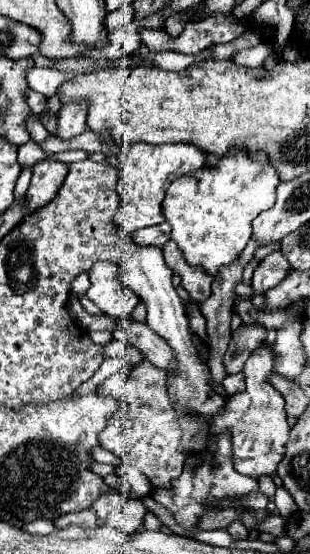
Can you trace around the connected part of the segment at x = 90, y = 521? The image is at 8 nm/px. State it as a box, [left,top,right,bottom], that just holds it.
[55,509,97,527]

